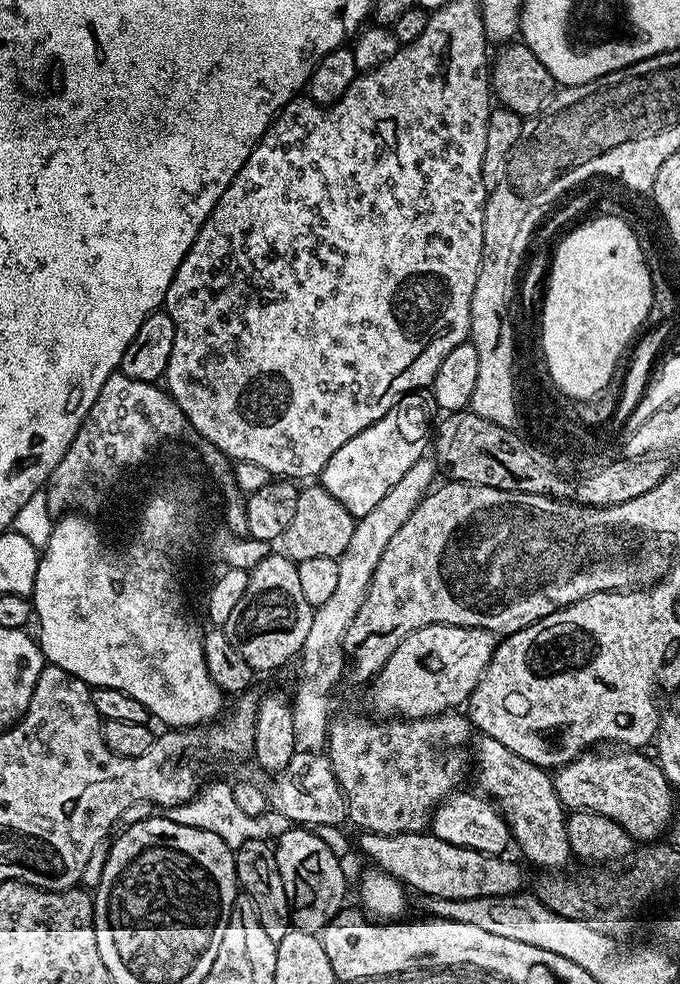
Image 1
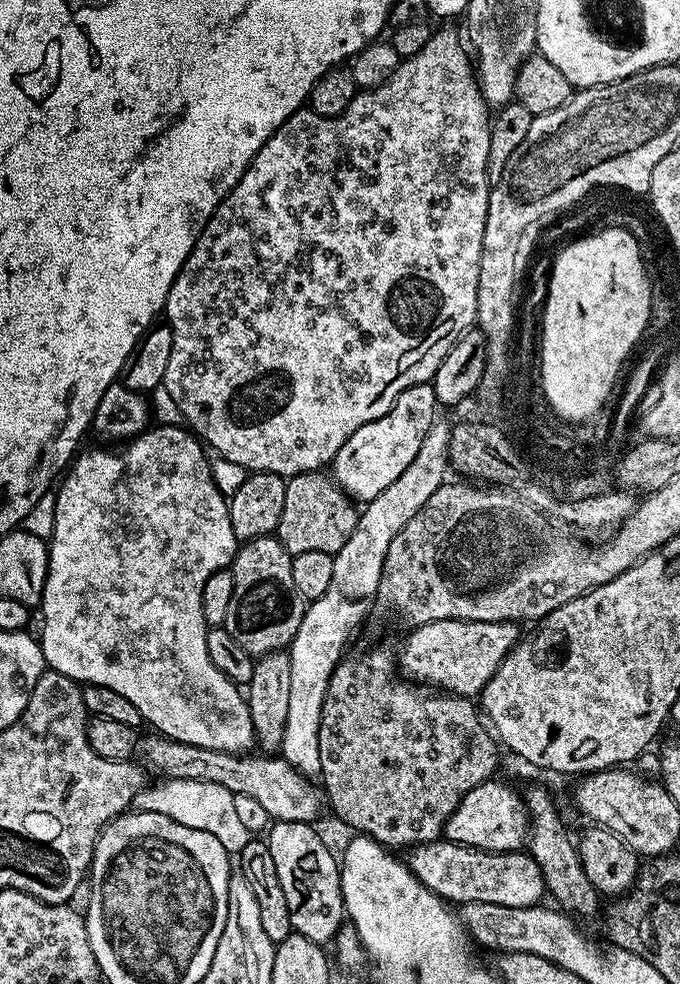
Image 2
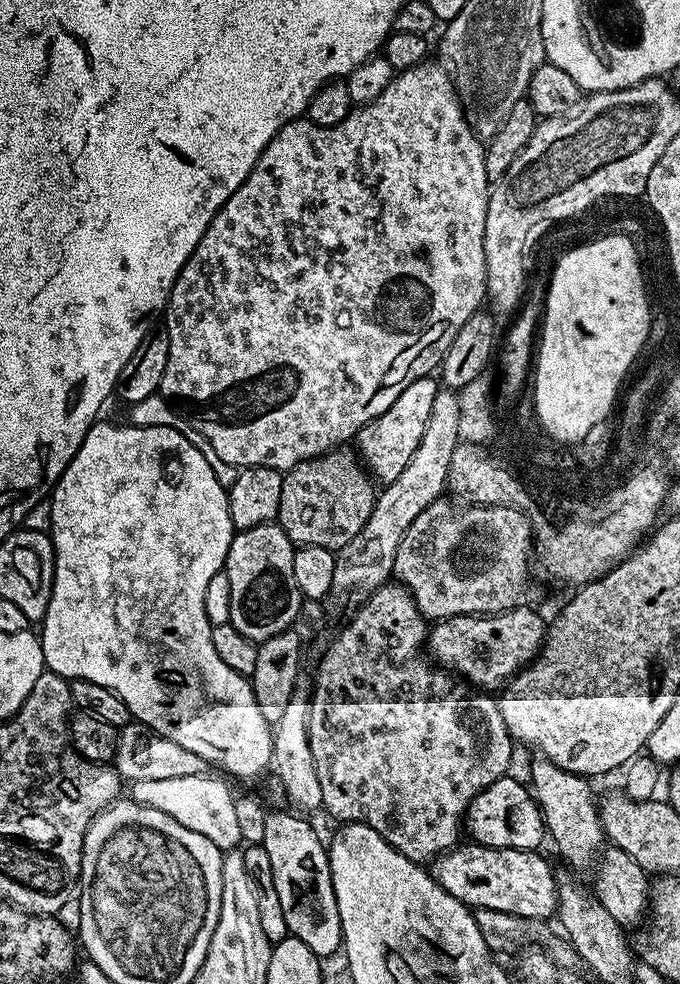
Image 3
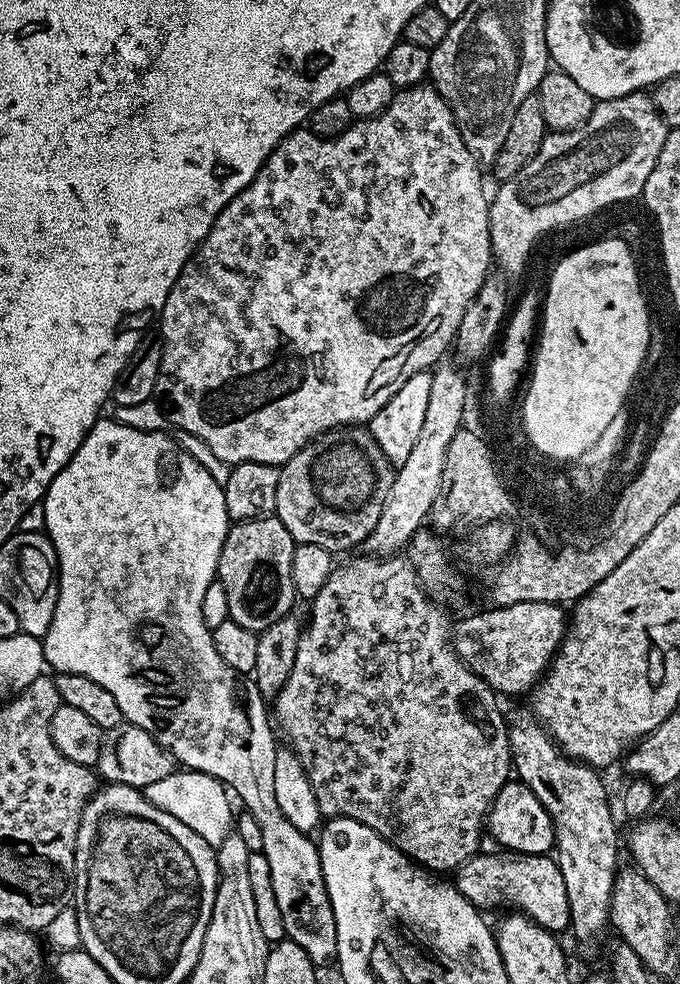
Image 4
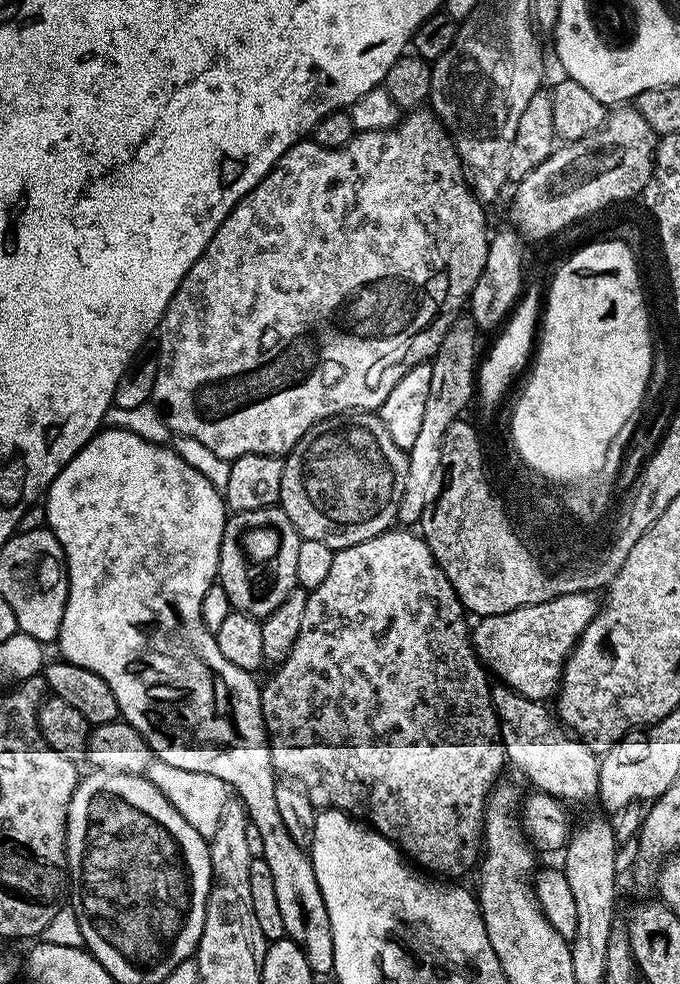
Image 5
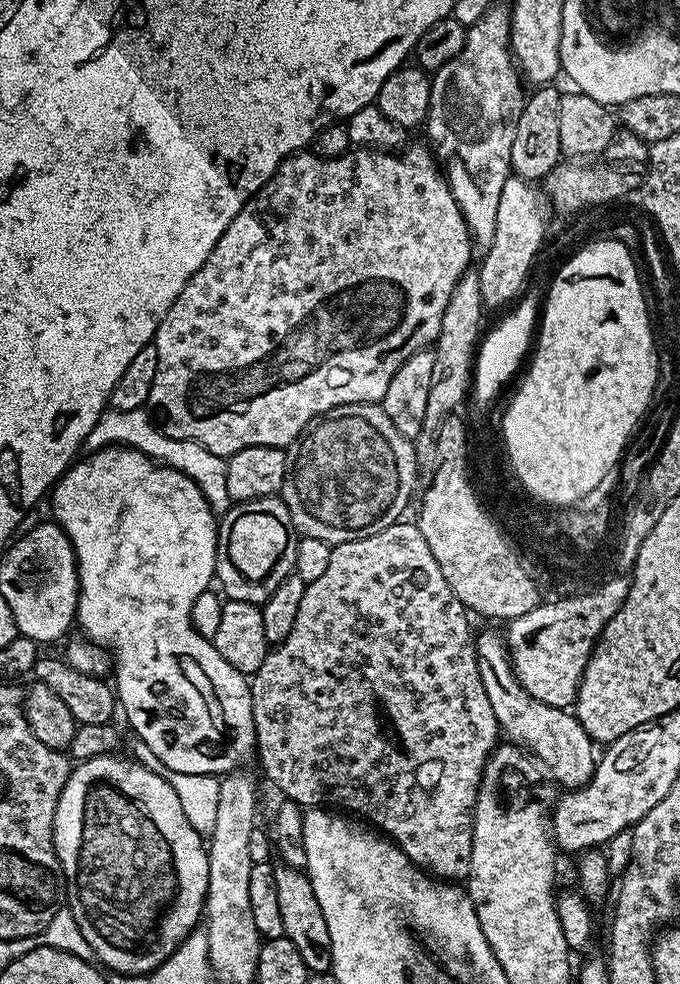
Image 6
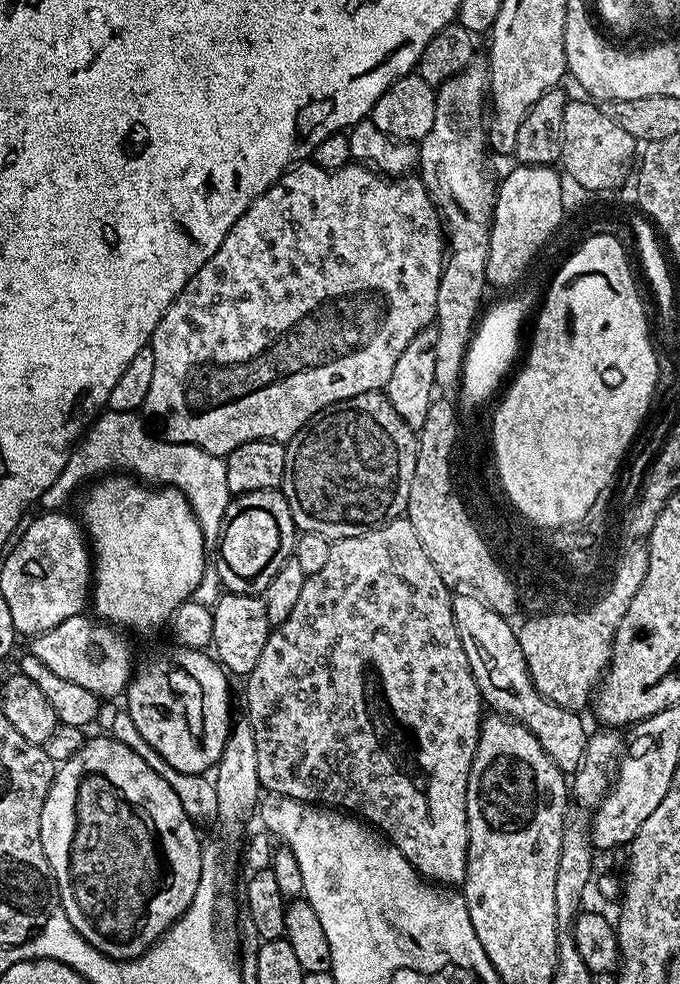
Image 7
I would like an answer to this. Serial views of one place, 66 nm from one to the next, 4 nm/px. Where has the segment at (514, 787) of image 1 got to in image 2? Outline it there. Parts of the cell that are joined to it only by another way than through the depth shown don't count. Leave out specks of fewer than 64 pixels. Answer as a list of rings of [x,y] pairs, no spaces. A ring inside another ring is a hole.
[[[544,788],[530,789],[526,792],[526,807],[528,810],[526,851],[534,858],[534,862],[538,862],[538,870],[542,870],[547,895],[553,896],[557,900],[555,903],[573,917],[592,916],[596,911],[599,913],[601,897],[593,888],[590,878],[586,878],[577,841],[568,834],[568,828],[564,825],[564,820],[560,817],[551,794]]]

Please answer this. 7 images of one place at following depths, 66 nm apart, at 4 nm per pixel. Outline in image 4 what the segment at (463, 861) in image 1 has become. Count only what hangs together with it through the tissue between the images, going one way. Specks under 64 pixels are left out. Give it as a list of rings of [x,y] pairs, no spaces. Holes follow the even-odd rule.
[[[481,851],[455,869],[456,889],[475,908],[487,910],[505,904],[508,910],[519,910],[523,915],[529,916],[535,924],[542,925],[553,934],[560,934],[563,928],[565,931],[572,923],[570,901],[567,898],[562,870],[555,859],[551,855],[522,856],[496,852]]]

